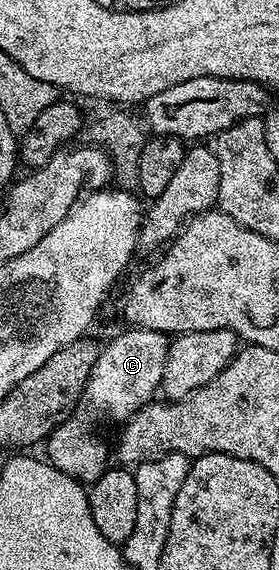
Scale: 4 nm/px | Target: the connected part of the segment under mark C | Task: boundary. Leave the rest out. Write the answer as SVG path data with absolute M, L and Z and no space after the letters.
M125 327L114 341L103 345L95 359L95 367L91 367L83 403L47 438L49 464L82 483L92 483L105 474L110 464L109 449L104 439L93 430L93 413L97 417L110 417L116 423L124 423L154 400L156 393L153 392L158 392L161 377L165 374L170 344L170 338L159 331Z

